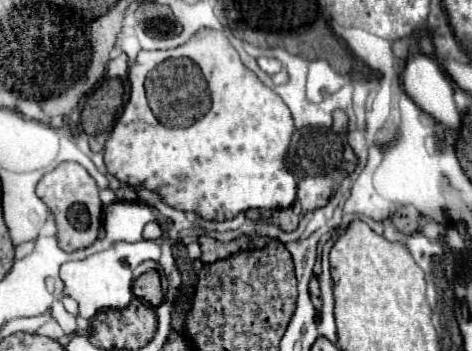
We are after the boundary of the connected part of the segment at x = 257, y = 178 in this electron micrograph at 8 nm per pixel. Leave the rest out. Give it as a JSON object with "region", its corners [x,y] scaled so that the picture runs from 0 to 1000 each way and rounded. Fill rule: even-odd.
{"region":[[[428,80],[407,103],[403,120],[369,137],[369,154],[394,154],[398,165],[411,165],[411,177],[428,188],[436,234],[445,234],[445,325],[436,325],[428,348],[411,348],[403,370],[352,370],[352,359],[335,359],[335,342],[326,336],[326,325],[318,325],[318,302],[309,302],[305,228],[309,199],[318,199],[326,177],[343,171],[343,148],[297,148],[271,199],[271,291],[220,416],[220,462],[229,496],[246,501],[271,530],[301,530],[331,547],[343,575],[373,598],[415,604],[424,621],[458,632],[492,627],[508,604],[521,604],[530,593],[602,598],[614,593],[627,570],[627,501],[606,473],[606,439],[623,382],[619,325],[597,279],[576,251],[555,239],[551,222],[508,177],[508,160],[492,131],[487,103],[492,91],[483,80]]]}

